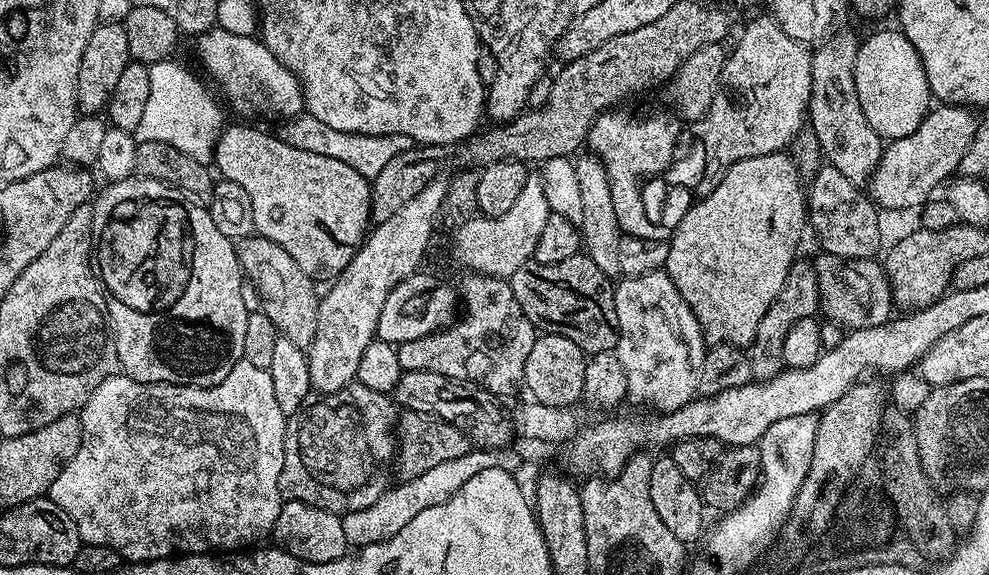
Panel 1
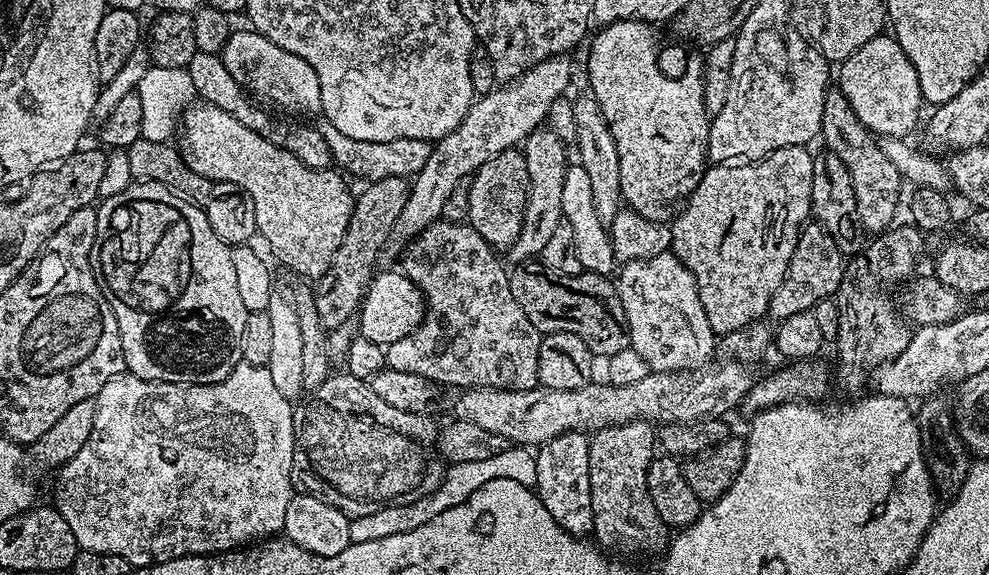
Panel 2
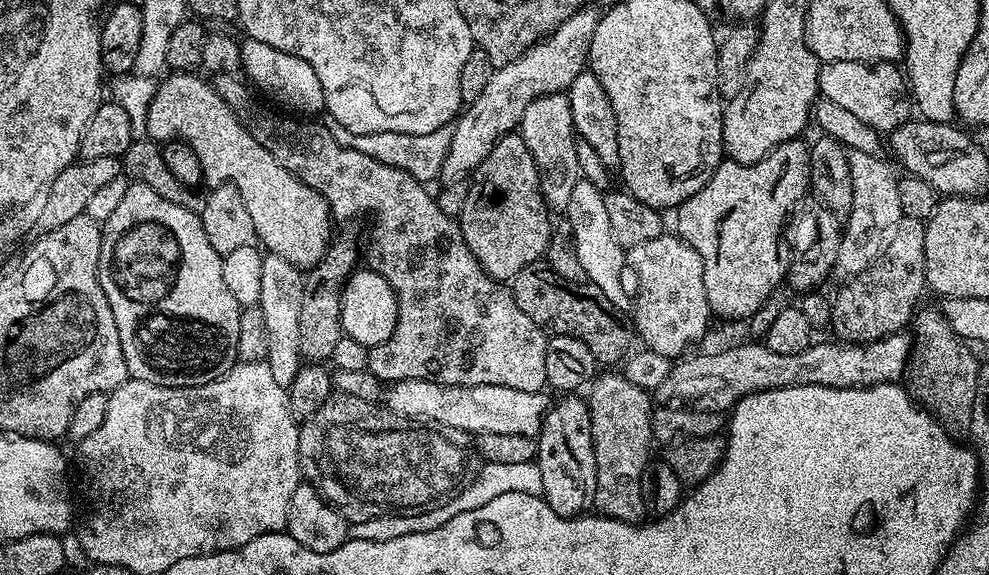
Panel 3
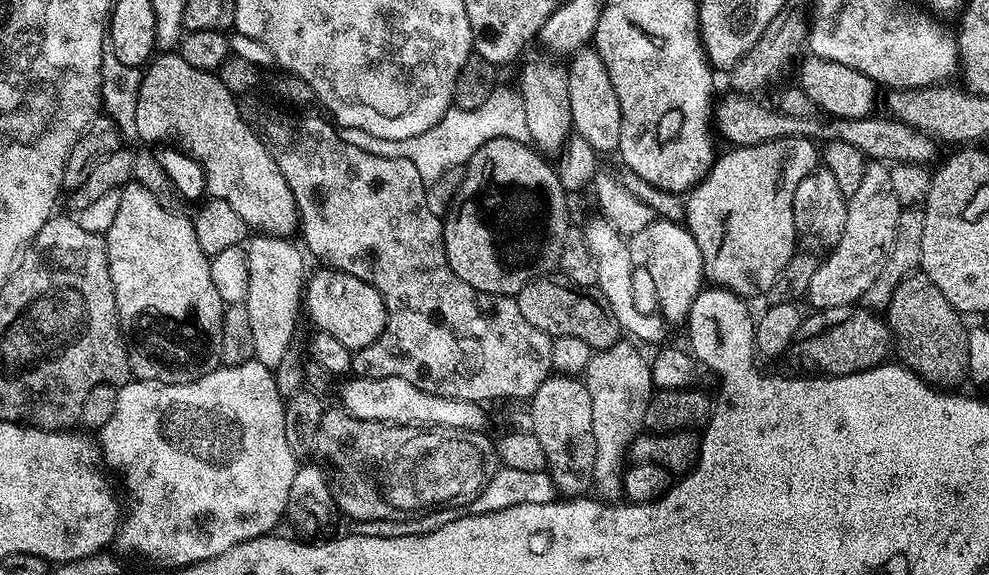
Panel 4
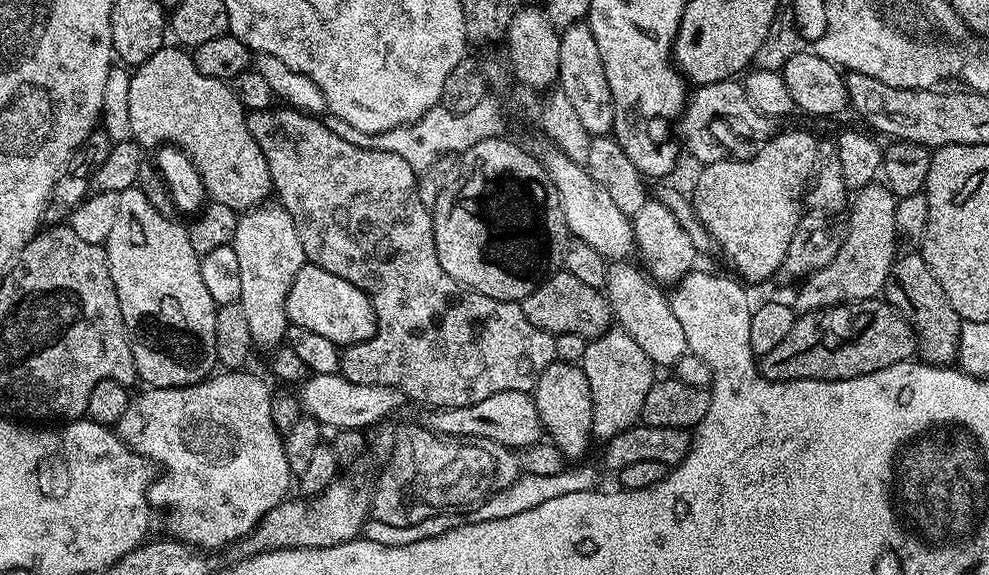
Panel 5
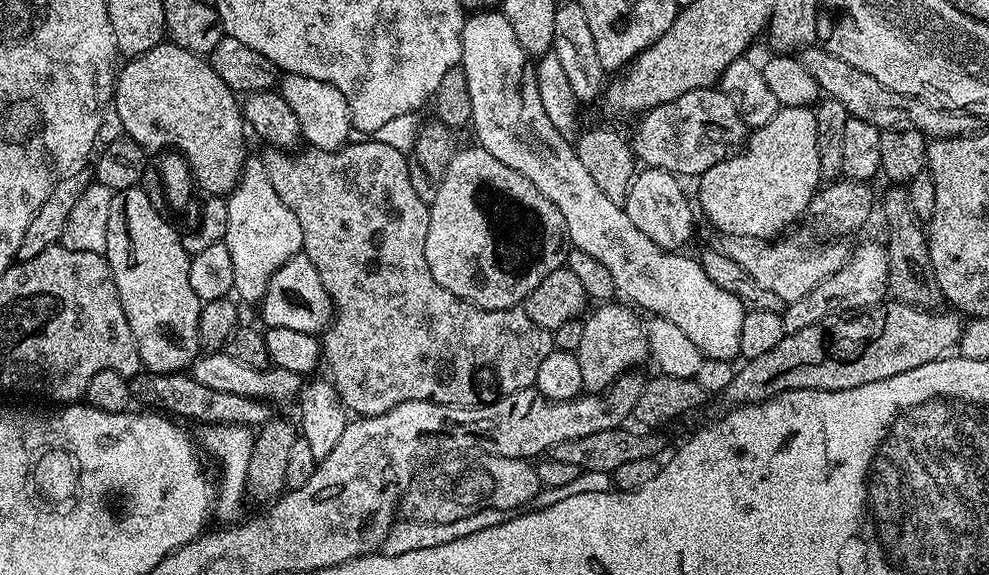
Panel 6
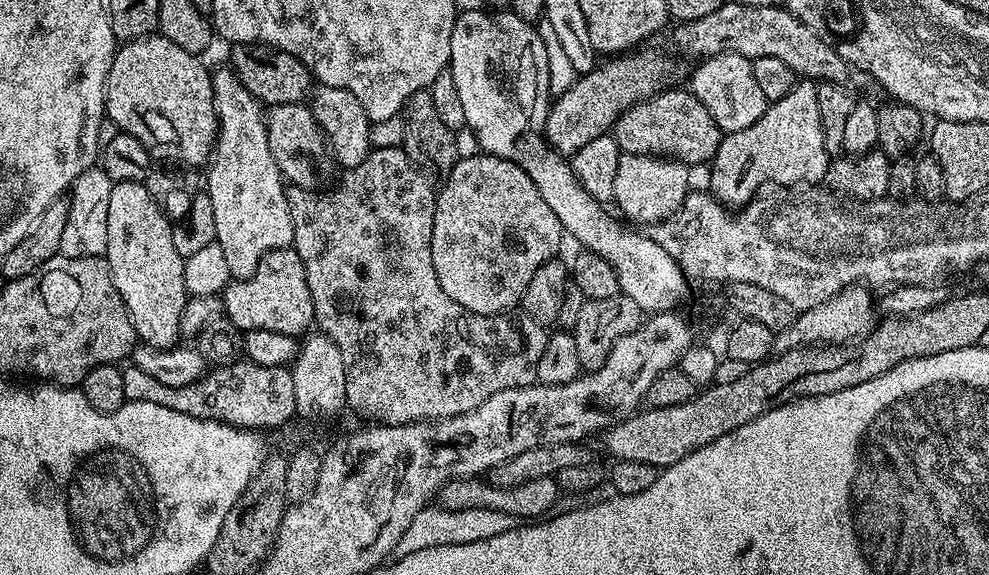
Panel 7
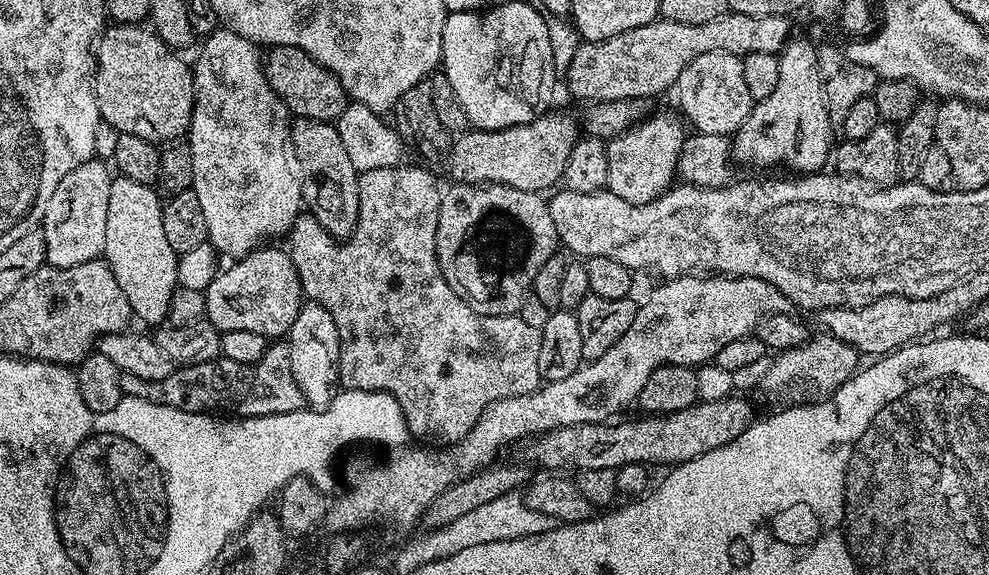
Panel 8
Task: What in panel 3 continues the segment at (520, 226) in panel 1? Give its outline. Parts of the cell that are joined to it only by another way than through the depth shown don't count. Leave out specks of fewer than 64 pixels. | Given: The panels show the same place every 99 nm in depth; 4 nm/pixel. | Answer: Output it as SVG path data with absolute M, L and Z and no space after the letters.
M555 92L534 98L522 114L519 136L526 142L530 154L540 171L540 189L549 209L564 210L570 202L574 186L582 179L577 159L575 142L576 128L572 124L570 102L564 92Z

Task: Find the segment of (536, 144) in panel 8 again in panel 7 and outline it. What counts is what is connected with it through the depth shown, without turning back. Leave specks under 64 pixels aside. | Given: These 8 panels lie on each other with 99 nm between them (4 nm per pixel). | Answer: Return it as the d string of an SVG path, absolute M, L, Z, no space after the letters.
M660 52L638 53L609 59L612 60L609 64L601 63L592 71L583 73L565 93L551 101L544 127L544 136L549 145L555 148L561 156L571 158L578 150L582 150L582 146L594 142L594 138L609 135L620 115L626 110L630 110L630 106L643 100L649 100L651 96L657 96L659 92L665 91L671 85L668 83L671 82L672 75L676 72L676 64L670 57L663 56Z

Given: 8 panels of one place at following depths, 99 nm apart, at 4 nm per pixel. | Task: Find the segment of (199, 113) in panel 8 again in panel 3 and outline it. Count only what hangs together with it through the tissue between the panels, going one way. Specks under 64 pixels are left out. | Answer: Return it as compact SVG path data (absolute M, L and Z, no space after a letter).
M265 255L262 266L262 290L258 306L266 318L268 335L268 358L270 374L274 374L278 386L287 390L298 374L302 357L299 348L298 318L301 317L301 301L305 277L301 269L295 268L286 258Z

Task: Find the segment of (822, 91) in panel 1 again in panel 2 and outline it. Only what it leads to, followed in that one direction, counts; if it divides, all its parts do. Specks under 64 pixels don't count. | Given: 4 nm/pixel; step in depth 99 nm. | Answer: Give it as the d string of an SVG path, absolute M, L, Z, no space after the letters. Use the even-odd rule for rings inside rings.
M828 90L822 110L819 135L824 140L823 147L842 158L846 170L850 170L850 182L854 182L856 199L856 218L865 233L879 234L893 223L896 207L900 204L902 181L898 170L890 166L886 154L882 154L877 137L864 127L864 123L854 114L850 102L839 90ZM892 220L892 221L891 221Z

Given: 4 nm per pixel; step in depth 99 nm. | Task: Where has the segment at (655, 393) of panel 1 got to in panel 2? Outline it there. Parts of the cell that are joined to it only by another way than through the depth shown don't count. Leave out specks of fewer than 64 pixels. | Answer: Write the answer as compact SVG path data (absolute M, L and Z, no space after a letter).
M670 250L654 258L629 260L621 268L614 283L626 314L628 342L646 360L649 369L682 372L707 365L708 355L717 351L718 336L706 318L692 271Z

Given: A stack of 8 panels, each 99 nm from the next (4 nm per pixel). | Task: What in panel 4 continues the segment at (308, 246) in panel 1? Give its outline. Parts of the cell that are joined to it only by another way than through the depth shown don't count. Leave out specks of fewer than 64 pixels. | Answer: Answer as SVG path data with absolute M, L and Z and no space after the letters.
M179 54L157 55L155 59L143 69L140 77L140 89L138 90L138 102L136 103L136 117L138 118L138 134L140 135L140 140L143 141L143 143L148 143L145 145L156 146L152 144L160 144L163 140L176 140L178 147L185 148L185 150L204 167L204 184L208 187L207 195L214 200L225 200L226 202L230 202L230 206L234 206L234 210L238 210L238 214L244 219L244 223L248 225L249 229L255 230L260 234L282 236L285 238L291 237L293 235L291 232L294 231L295 228L297 231L298 211L294 198L286 186L286 178L282 178L282 170L278 170L274 158L270 158L270 154L266 150L264 143L254 135L248 123L240 117L237 97L220 81L220 77L216 72L203 72L202 70L198 70L194 66L190 66L190 62L183 60Z

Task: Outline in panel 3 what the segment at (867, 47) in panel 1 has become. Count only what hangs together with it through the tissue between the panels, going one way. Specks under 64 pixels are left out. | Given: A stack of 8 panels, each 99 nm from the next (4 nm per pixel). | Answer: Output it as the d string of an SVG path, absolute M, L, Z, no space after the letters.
M845 60L821 63L819 95L850 110L850 114L862 118L862 122L866 122L877 132L890 134L910 119L910 89L905 73L901 69L899 72L896 67L892 62L881 62L875 66Z

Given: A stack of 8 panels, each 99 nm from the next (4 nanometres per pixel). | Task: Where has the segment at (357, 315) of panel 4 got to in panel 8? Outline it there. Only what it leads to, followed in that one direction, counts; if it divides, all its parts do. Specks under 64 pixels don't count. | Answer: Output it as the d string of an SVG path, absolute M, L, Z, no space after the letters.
M261 246L246 256L239 257L228 269L220 270L210 282L204 293L204 314L221 334L230 330L254 330L254 334L262 334L269 338L287 337L290 326L294 326L294 318L298 318L298 310L302 303L300 276L291 255L280 248Z

